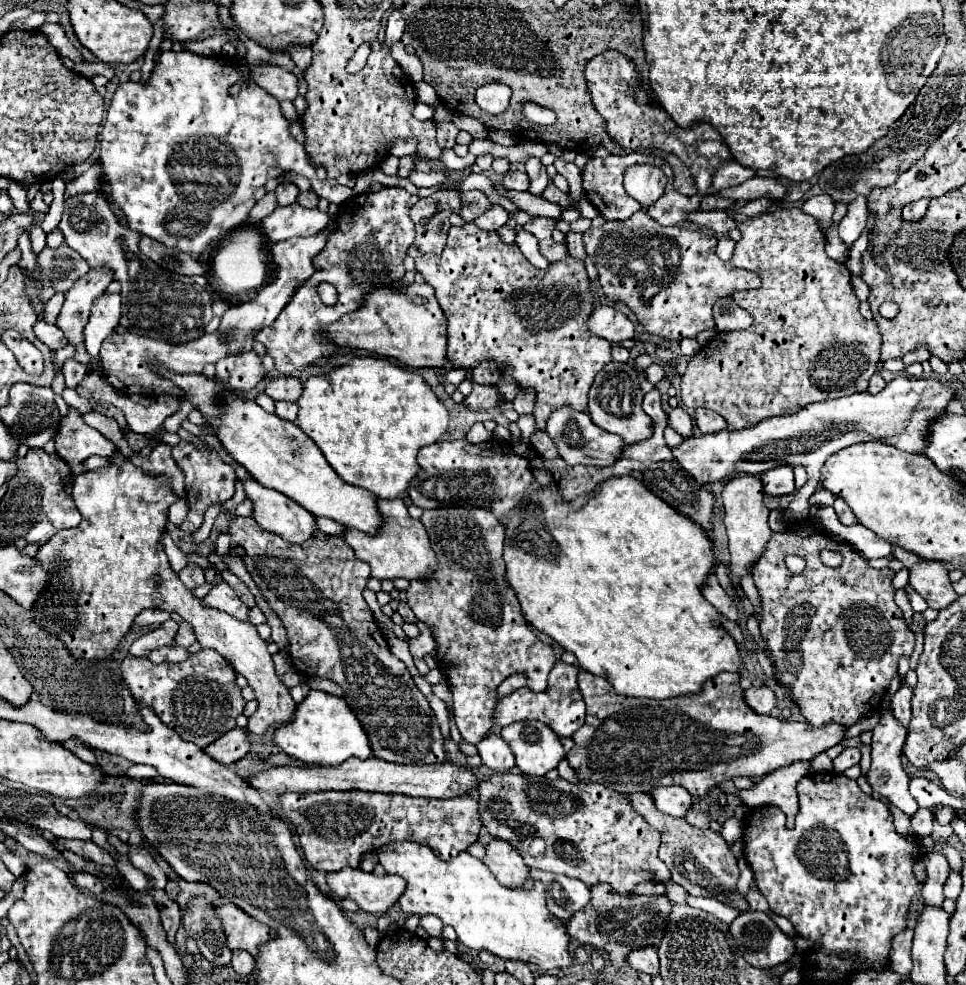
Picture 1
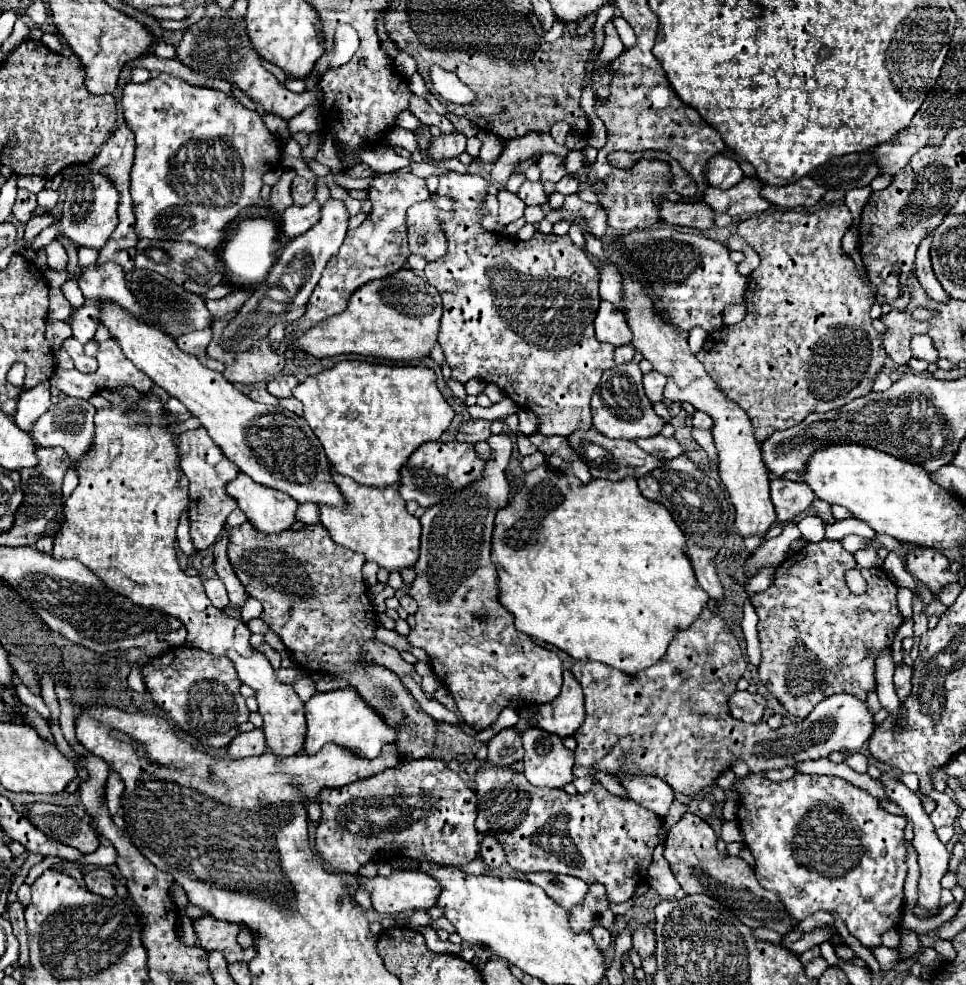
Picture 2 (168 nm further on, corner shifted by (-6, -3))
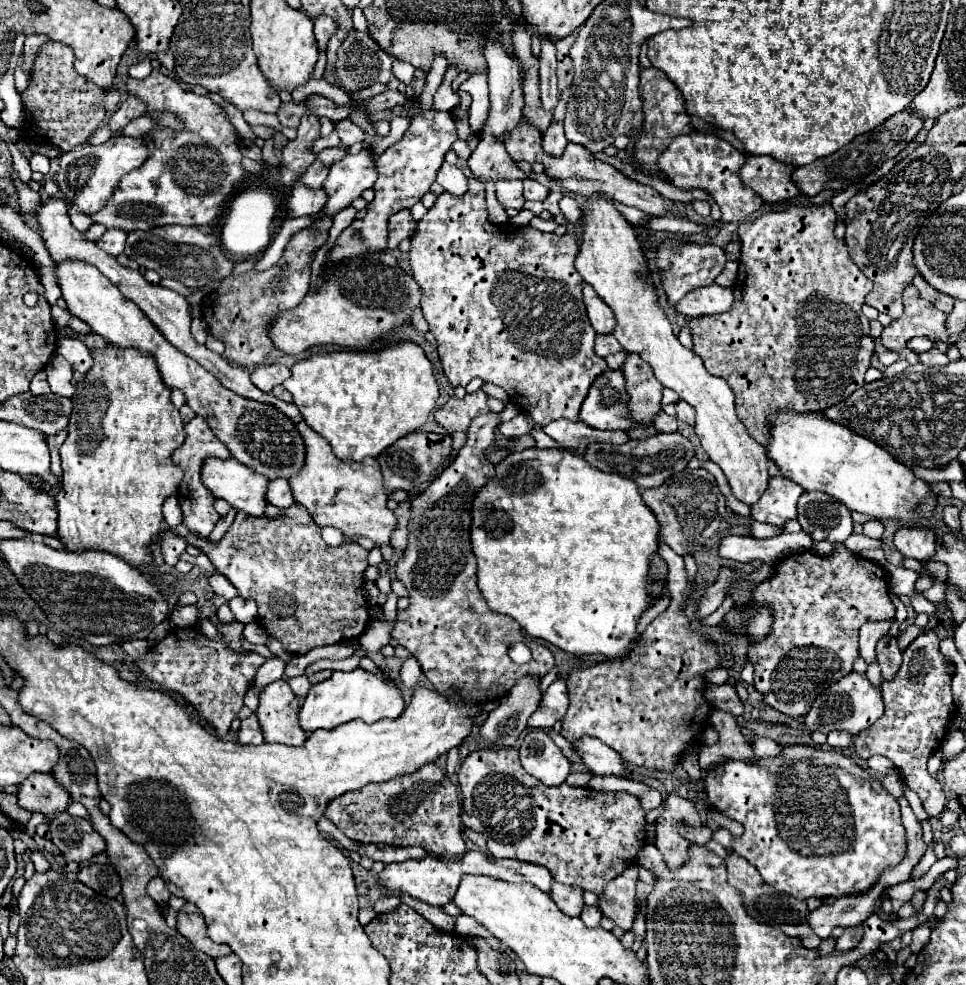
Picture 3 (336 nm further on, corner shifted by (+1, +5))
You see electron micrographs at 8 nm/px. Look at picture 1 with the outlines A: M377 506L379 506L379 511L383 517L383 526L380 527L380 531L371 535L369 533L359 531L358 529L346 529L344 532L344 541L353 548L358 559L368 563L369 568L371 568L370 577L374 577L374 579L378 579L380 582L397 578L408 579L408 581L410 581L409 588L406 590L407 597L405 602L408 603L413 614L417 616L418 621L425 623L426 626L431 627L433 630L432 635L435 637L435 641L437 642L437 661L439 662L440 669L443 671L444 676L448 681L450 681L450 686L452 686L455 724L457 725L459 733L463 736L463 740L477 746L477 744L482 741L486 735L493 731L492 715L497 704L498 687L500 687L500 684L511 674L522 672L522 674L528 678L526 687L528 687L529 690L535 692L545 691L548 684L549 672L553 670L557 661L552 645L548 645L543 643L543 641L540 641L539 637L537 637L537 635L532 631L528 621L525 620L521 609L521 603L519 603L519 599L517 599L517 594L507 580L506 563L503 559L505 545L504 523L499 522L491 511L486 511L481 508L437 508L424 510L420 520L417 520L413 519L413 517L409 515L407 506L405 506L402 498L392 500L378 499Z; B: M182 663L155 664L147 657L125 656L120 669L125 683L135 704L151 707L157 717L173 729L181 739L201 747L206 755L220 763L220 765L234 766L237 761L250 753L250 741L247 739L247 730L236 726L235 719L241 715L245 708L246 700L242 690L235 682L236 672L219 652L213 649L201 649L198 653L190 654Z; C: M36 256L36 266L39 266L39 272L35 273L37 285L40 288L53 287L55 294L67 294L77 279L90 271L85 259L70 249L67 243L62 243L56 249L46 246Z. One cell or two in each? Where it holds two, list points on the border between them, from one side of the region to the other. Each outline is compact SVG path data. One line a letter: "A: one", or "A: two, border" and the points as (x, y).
A: two, border (420, 519), (437, 561), (427, 579), (413, 579), (410, 582)
B: two, border (235, 726), (218, 738), (202, 748)
C: one

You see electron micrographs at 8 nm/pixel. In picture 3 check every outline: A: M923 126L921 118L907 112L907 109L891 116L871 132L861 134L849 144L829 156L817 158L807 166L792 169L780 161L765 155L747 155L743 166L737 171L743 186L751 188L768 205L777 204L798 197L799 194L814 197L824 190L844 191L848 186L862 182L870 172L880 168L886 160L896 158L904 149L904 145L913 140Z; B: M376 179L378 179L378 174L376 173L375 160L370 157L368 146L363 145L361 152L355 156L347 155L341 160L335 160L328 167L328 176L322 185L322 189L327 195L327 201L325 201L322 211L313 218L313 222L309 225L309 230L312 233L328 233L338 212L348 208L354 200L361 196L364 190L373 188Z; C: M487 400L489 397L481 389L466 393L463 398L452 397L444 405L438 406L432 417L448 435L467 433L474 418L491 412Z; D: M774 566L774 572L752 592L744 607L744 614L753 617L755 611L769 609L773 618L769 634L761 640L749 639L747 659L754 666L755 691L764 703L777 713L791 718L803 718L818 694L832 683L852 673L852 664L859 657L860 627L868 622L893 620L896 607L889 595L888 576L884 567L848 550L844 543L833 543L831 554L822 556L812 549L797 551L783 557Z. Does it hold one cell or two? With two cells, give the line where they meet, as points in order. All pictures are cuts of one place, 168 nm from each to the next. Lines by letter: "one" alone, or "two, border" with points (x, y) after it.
A: two, border (793, 169), (790, 180), (800, 193)
B: one
C: one
D: one

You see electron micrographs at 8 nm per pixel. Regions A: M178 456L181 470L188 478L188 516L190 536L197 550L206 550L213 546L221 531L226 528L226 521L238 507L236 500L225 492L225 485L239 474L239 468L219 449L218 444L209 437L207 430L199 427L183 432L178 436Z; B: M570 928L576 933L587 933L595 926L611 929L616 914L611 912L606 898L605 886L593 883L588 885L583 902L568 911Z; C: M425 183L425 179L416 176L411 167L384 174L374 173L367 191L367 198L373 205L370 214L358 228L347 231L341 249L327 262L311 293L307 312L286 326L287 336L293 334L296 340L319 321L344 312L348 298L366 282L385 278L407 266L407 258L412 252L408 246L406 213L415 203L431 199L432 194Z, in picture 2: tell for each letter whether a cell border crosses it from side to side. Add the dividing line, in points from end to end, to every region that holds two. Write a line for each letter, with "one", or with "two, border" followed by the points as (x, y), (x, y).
A: one
B: one
C: one

